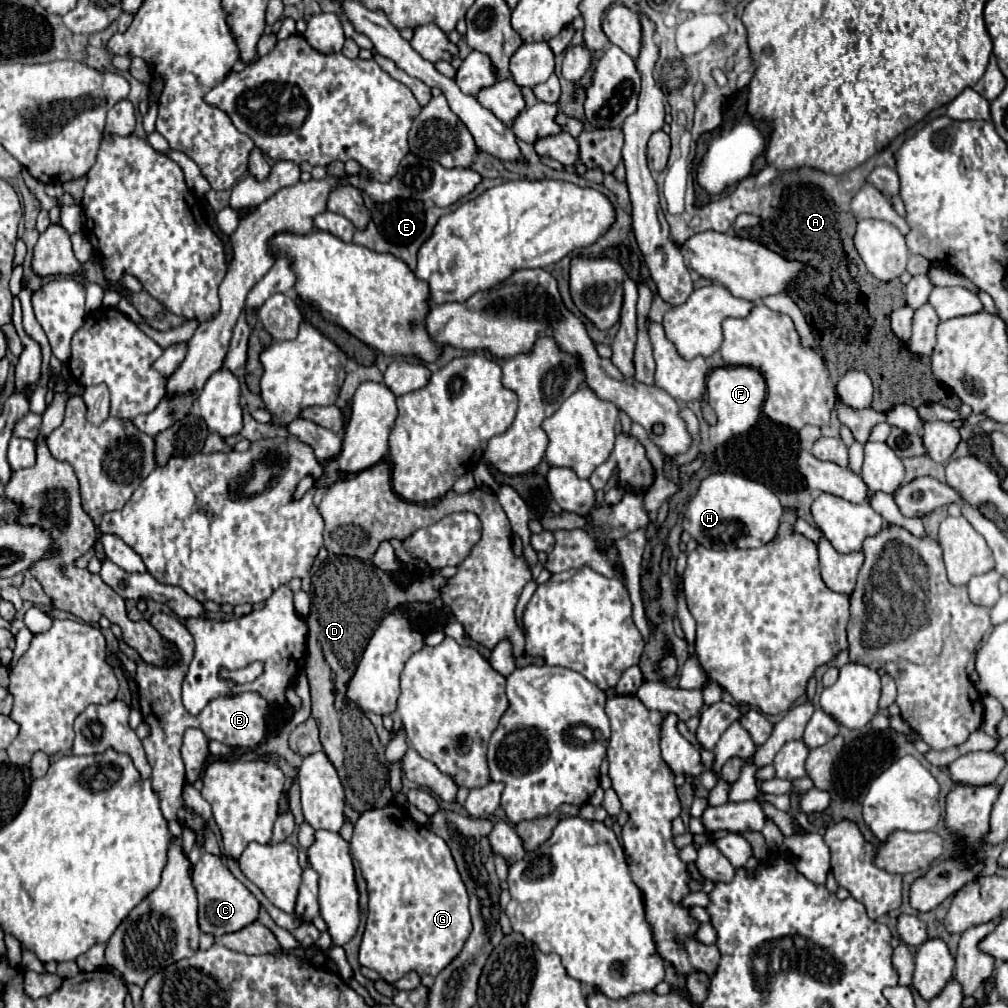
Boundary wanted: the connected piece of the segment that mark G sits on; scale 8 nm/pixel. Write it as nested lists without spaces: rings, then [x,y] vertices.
[[[390,803],[384,809],[370,809],[360,815],[350,847],[354,861],[360,865],[370,897],[366,931],[360,943],[360,965],[378,971],[388,983],[398,981],[408,971],[436,977],[436,973],[460,953],[472,931],[468,893],[446,841],[414,823],[404,809]]]

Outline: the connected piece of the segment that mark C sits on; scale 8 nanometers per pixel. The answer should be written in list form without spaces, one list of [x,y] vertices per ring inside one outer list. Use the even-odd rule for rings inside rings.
[[[204,851],[200,861],[194,867],[192,881],[194,881],[194,889],[198,893],[198,923],[200,923],[200,929],[204,933],[210,933],[216,939],[220,939],[224,933],[238,931],[238,929],[242,929],[242,927],[246,927],[246,925],[250,925],[252,921],[258,919],[260,903],[246,889],[246,885],[240,883],[230,873],[230,869],[222,863],[220,857]]]

